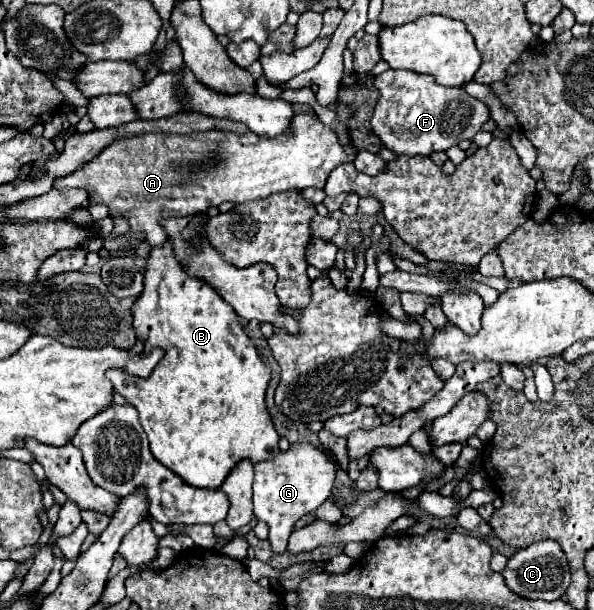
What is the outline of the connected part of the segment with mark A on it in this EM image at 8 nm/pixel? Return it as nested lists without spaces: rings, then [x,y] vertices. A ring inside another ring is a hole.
[[[296,112],[290,124],[290,132],[282,136],[266,138],[254,132],[226,132],[212,128],[204,134],[140,134],[124,140],[112,142],[104,148],[92,162],[88,162],[78,172],[64,176],[54,182],[56,188],[84,188],[90,192],[90,206],[106,204],[110,216],[122,216],[130,222],[130,228],[136,232],[146,232],[150,246],[162,246],[166,242],[166,232],[160,226],[162,218],[192,216],[206,212],[210,206],[220,206],[222,202],[250,202],[266,198],[276,192],[286,192],[292,188],[324,188],[330,172],[344,164],[354,162],[356,146],[352,144],[348,132],[348,144],[342,146],[336,130],[318,120],[312,112]]]

